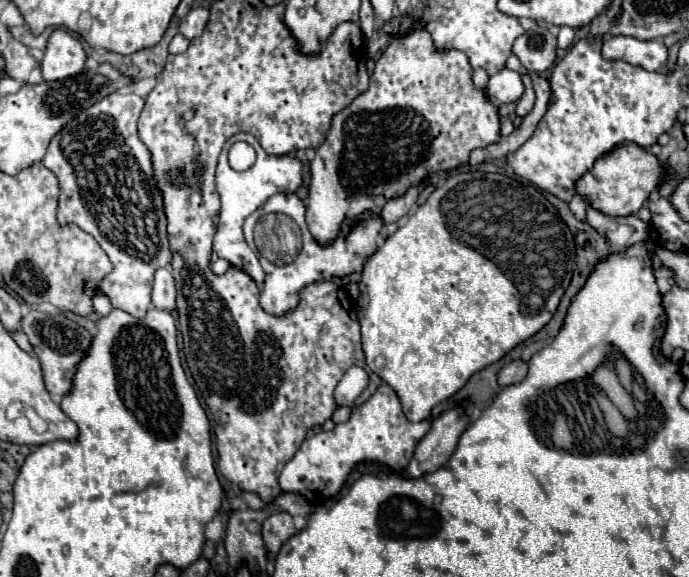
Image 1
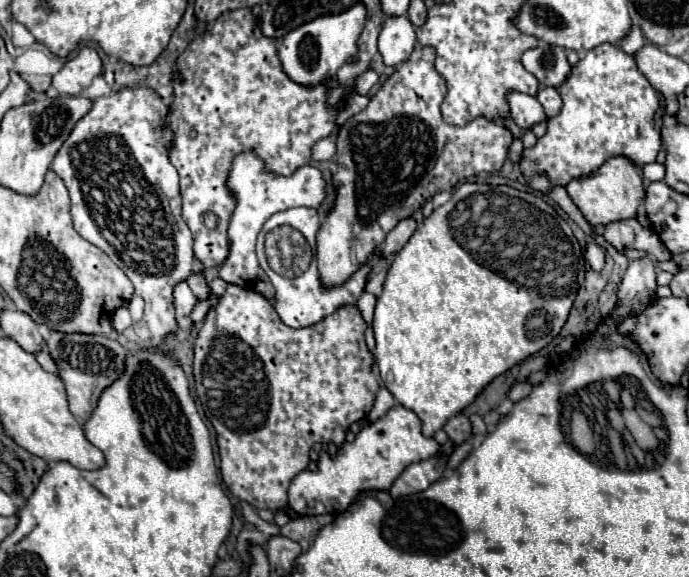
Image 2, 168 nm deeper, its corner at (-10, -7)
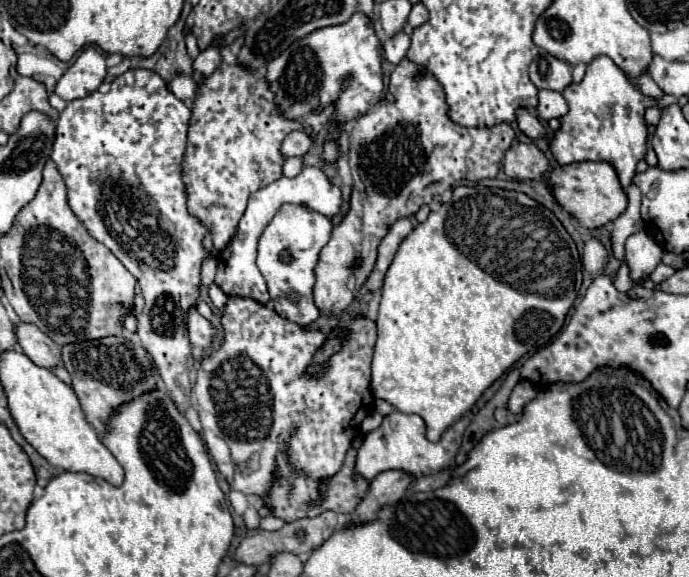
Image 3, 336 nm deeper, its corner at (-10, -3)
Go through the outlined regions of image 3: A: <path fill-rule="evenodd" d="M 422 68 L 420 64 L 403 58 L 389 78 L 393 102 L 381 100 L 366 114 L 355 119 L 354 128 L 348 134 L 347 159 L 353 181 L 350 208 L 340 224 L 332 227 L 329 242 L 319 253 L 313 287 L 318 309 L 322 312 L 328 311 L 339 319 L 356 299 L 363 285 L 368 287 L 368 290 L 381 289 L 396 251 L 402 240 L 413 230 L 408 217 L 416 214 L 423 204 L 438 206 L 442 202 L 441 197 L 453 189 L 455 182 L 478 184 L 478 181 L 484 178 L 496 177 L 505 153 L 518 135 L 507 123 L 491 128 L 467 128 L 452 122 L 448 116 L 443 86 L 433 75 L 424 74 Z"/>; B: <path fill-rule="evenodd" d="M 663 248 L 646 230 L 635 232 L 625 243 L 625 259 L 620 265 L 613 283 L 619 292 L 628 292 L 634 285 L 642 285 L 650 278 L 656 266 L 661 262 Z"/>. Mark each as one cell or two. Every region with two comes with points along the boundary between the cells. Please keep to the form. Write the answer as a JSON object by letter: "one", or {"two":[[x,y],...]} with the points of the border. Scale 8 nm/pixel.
{"A":{"two":[[407,217],[400,217],[383,236],[377,246],[374,265],[365,279],[365,284]]},"B":{"two":[[624,259],[629,270],[629,278],[635,284]]}}

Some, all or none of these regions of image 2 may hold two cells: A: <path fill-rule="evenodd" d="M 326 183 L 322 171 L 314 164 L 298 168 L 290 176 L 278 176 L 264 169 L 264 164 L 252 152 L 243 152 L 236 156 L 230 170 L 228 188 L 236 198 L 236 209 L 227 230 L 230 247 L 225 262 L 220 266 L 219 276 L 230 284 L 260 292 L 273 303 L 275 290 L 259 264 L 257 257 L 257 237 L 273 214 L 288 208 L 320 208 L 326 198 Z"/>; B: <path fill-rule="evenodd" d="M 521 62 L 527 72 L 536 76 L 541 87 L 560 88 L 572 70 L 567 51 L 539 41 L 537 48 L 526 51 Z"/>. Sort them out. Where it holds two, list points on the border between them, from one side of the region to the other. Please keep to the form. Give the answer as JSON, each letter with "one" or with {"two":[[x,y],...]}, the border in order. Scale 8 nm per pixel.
{"A":"one","B":"one"}

